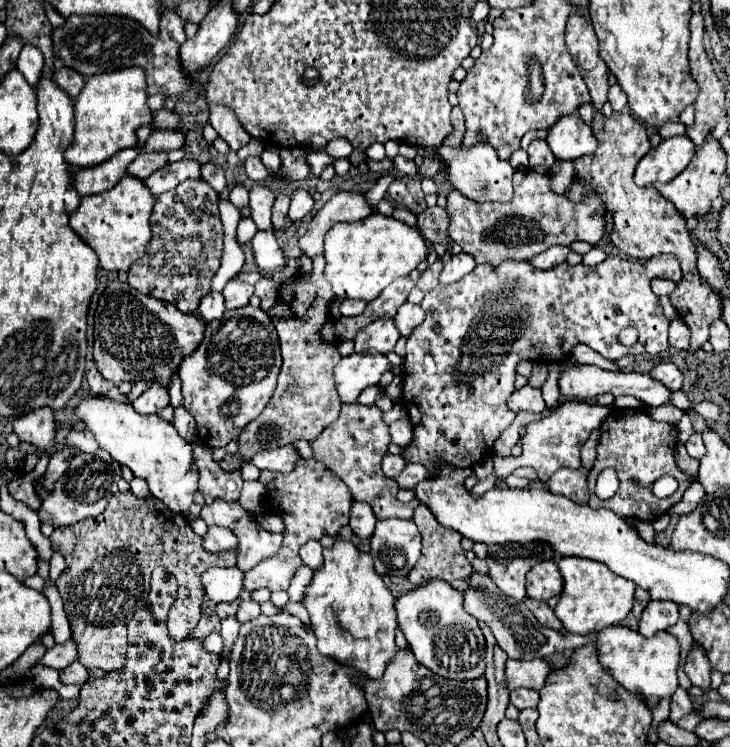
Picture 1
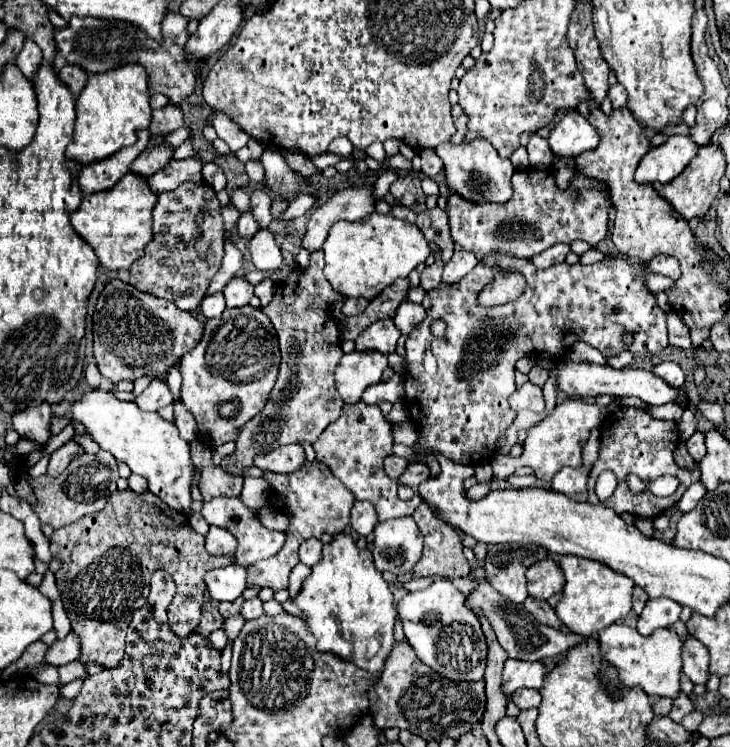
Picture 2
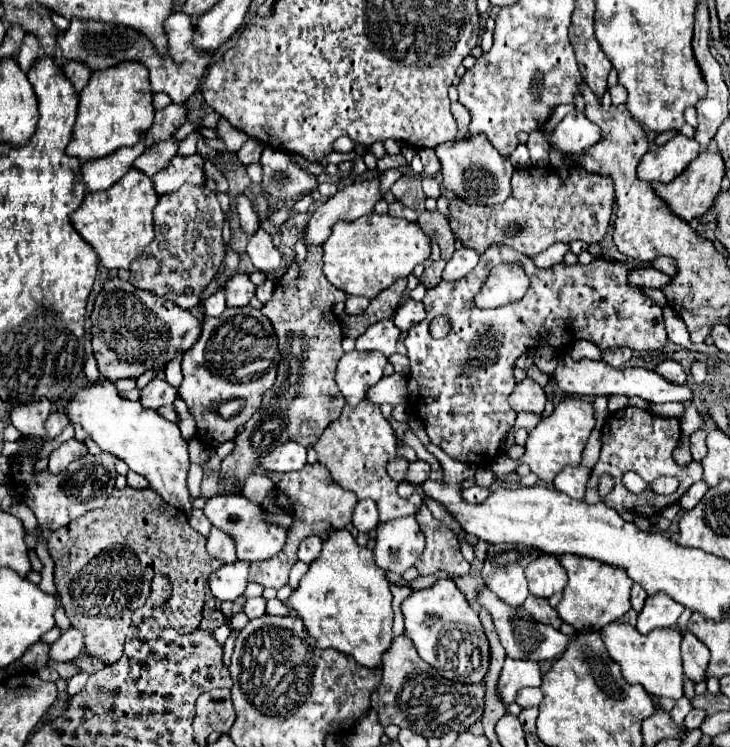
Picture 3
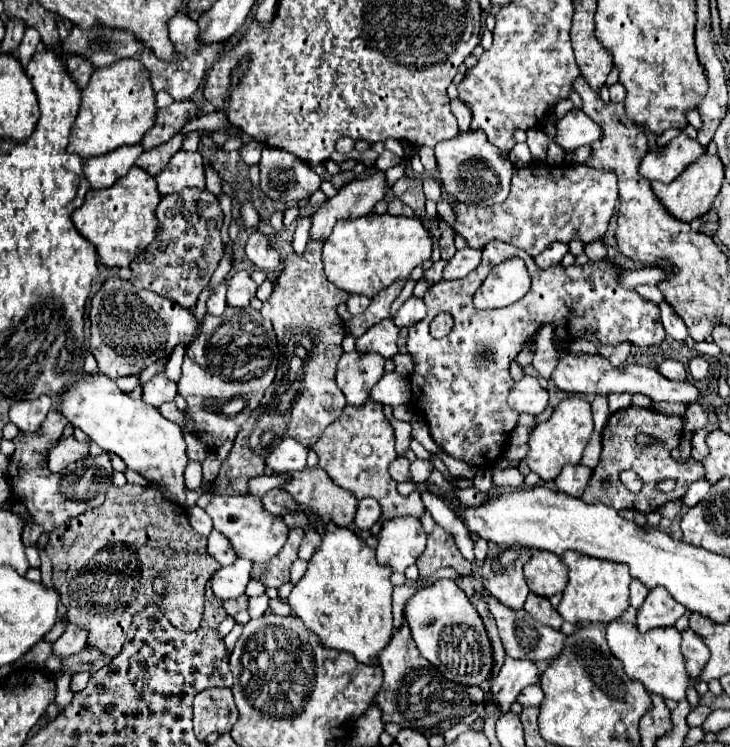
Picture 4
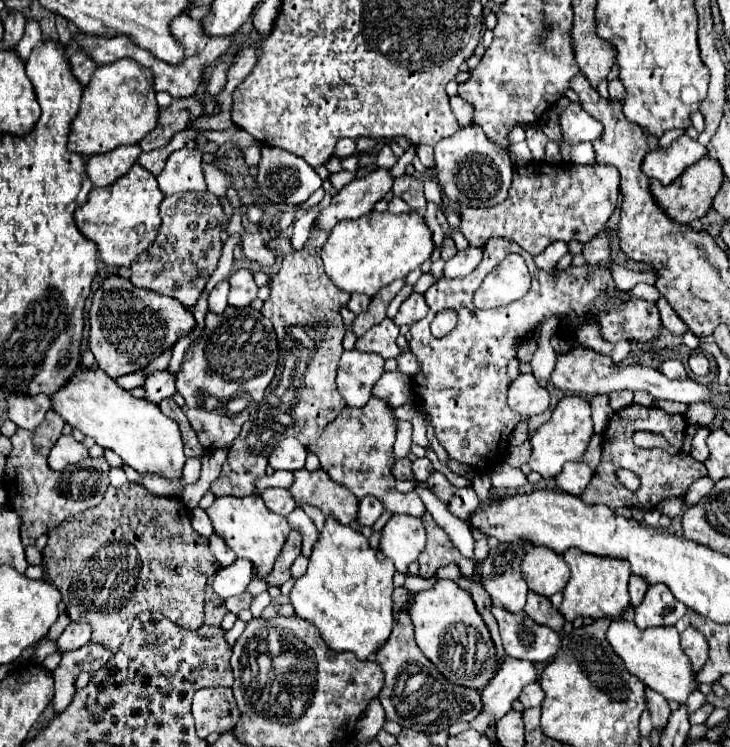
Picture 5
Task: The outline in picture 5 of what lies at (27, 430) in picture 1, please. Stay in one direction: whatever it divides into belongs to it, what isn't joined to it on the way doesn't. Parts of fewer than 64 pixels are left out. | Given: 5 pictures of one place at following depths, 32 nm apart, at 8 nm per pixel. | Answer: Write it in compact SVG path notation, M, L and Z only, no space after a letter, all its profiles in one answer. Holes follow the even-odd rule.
M6 392L6 402L10 420L26 430L34 430L44 420L44 414L50 410L50 400L46 394L30 396L30 394Z

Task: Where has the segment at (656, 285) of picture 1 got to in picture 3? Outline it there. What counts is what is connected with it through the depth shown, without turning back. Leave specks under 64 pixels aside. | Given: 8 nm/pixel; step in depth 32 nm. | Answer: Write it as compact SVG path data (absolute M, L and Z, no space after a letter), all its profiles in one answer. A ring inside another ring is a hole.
M646 266L646 268L640 268L640 270L638 270L638 278L628 276L628 282L630 282L630 286L640 286L640 284L644 284L644 286L650 286L650 288L662 288L662 286L668 284L670 280L668 280L668 276L666 276L664 272L654 270L652 266Z

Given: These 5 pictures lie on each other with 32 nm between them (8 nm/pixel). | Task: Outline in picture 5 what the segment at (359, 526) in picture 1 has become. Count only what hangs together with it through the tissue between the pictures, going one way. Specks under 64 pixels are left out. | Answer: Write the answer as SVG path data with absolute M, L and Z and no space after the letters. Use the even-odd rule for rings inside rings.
M364 496L360 500L360 512L358 512L358 522L372 526L384 512L384 504L380 504L378 498L374 496Z

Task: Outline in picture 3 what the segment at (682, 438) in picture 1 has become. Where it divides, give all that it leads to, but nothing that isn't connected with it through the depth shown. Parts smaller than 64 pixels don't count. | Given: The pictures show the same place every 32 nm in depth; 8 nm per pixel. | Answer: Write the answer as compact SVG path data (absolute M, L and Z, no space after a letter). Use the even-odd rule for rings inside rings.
M686 404L686 412L684 412L684 416L682 416L682 432L690 436L692 432L700 430L702 424L704 424L704 416L696 410L696 406Z

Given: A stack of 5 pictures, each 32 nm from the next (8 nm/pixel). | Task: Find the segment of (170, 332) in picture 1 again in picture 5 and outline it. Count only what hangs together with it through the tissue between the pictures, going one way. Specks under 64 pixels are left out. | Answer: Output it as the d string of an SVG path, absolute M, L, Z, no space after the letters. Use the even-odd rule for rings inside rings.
M112 274L92 296L90 340L88 346L96 356L96 364L112 378L146 368L168 346L174 346L196 324L192 312L176 298L138 288L130 280Z

